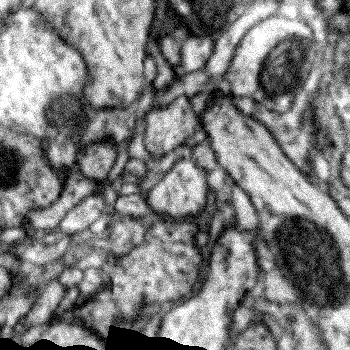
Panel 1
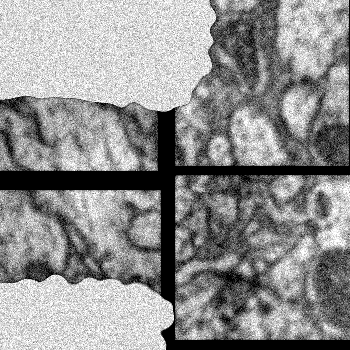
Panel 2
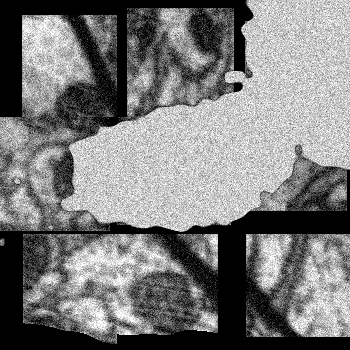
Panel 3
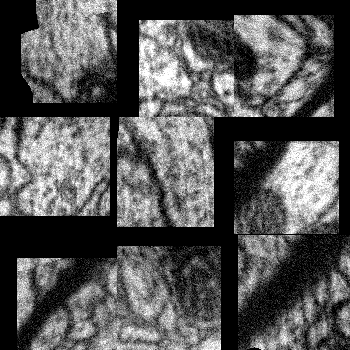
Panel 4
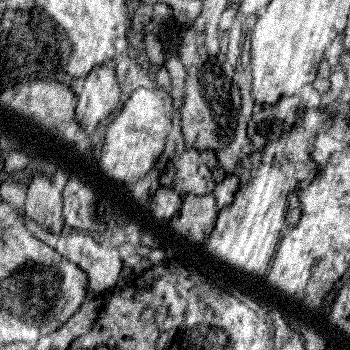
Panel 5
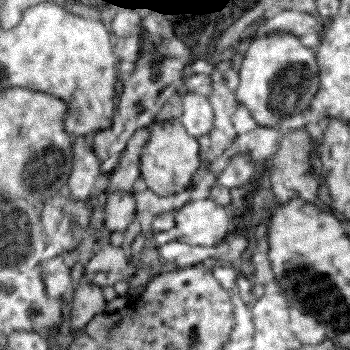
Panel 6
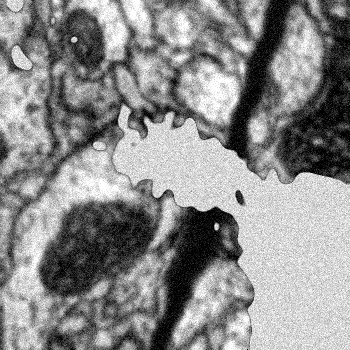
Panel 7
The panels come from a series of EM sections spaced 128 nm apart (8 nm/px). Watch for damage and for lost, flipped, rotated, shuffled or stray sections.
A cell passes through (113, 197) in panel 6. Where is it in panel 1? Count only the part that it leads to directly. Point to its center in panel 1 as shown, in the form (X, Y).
(88, 212)

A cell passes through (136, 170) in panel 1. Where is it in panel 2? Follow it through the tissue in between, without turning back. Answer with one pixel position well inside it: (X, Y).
(197, 221)

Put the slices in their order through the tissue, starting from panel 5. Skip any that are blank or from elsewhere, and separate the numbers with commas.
5, 3, 2, 4, 6, 7, 1

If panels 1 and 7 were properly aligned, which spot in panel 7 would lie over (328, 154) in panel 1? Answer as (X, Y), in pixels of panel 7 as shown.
(47, 124)

